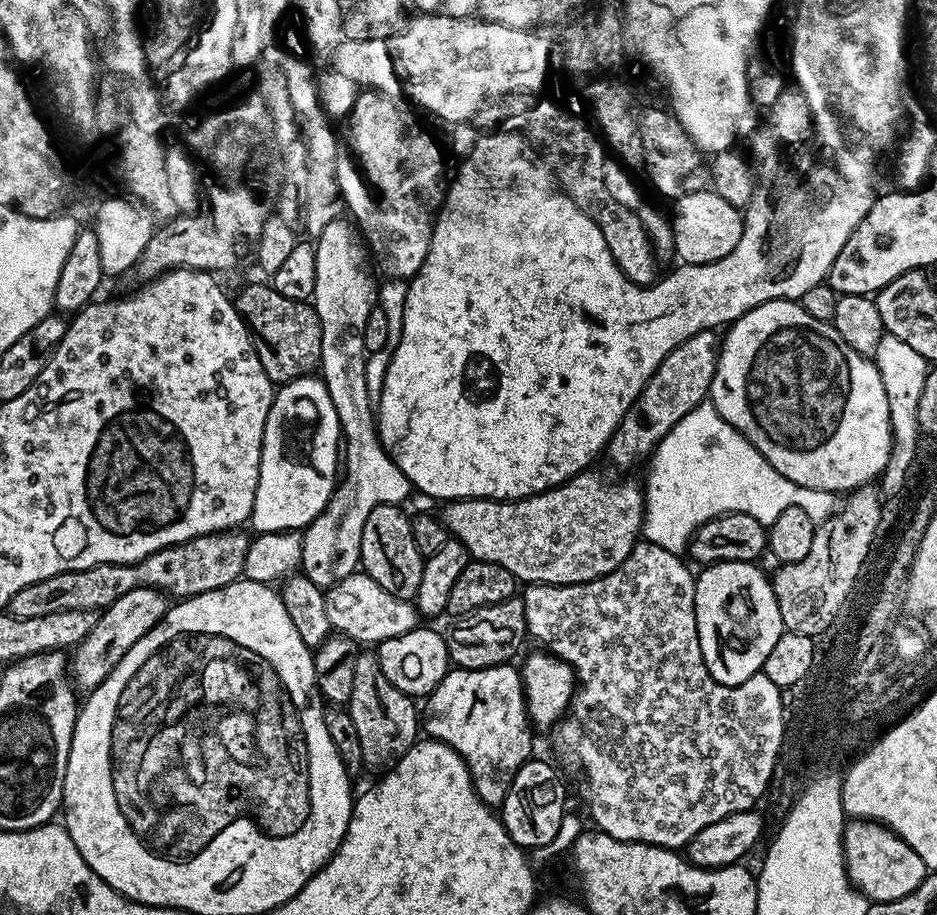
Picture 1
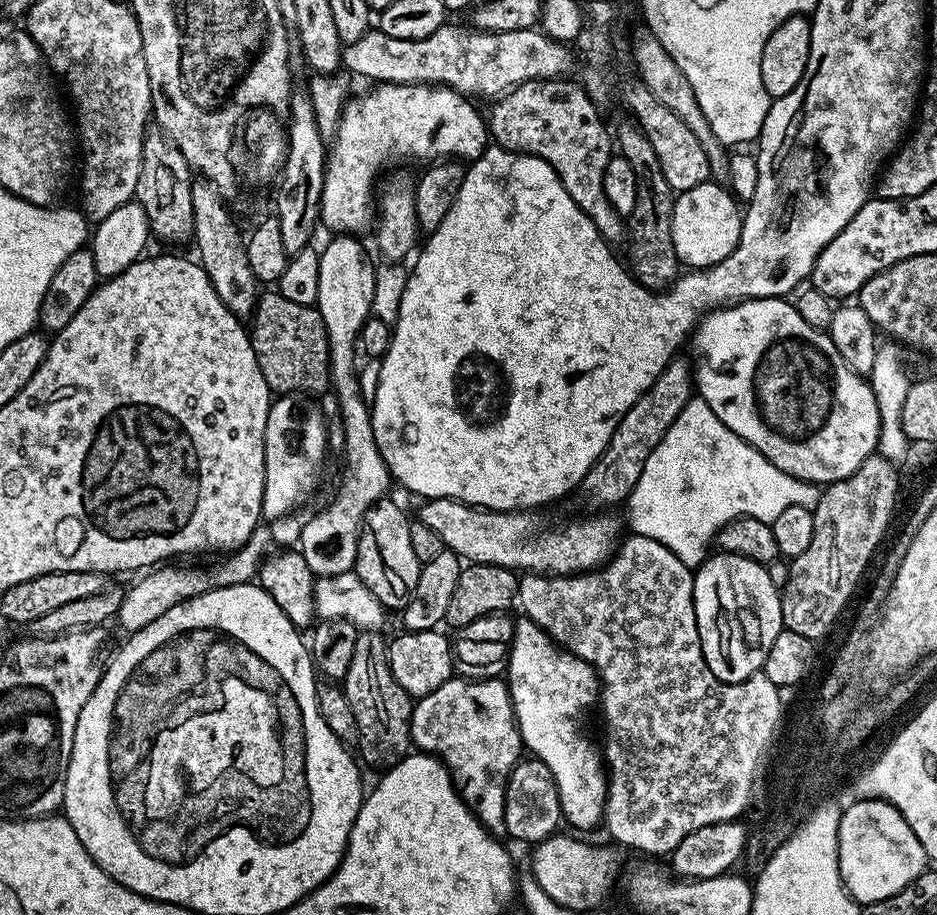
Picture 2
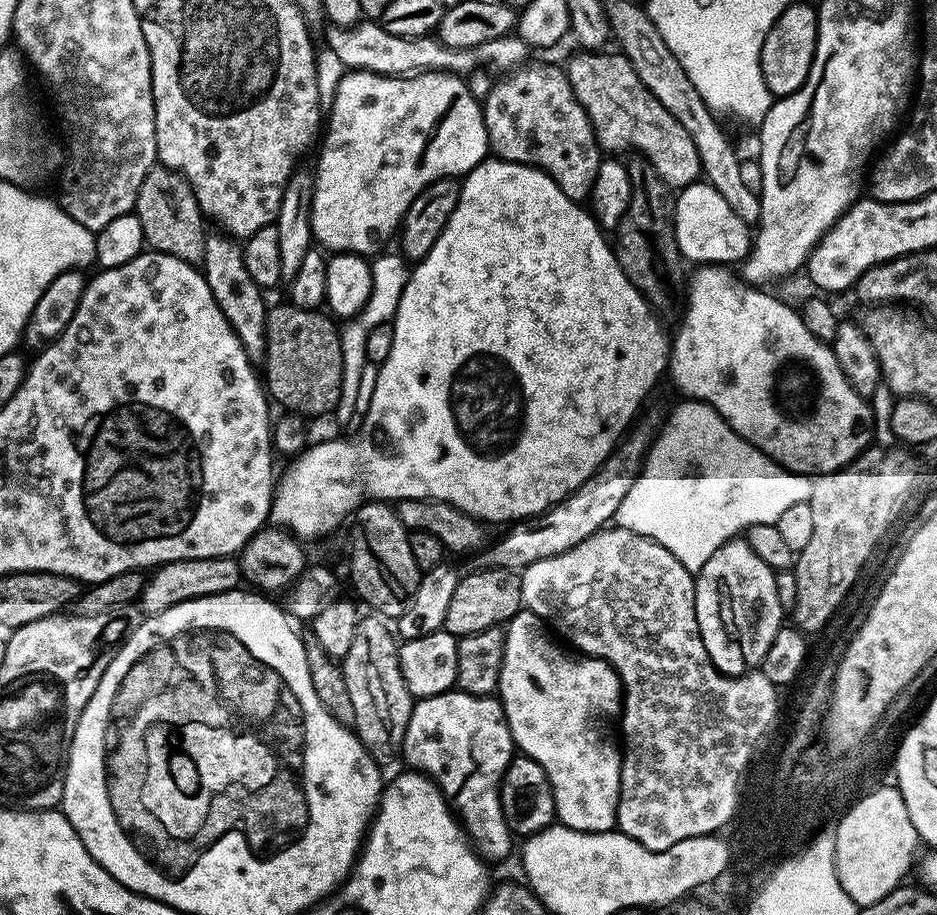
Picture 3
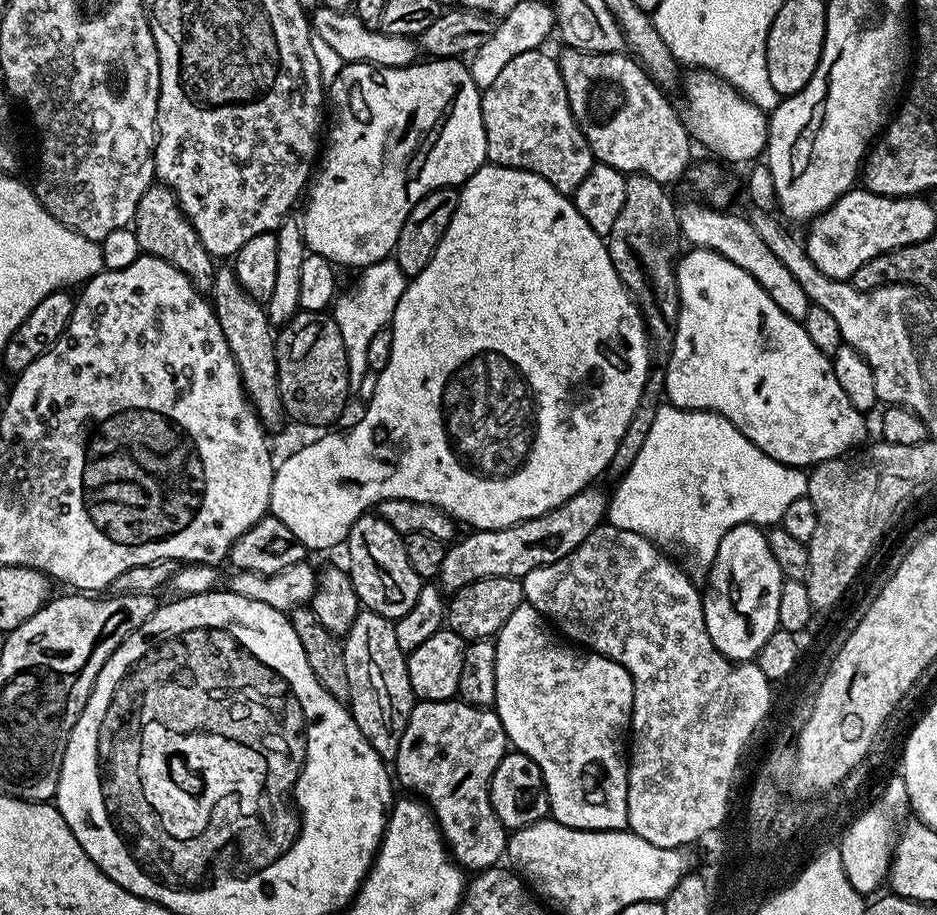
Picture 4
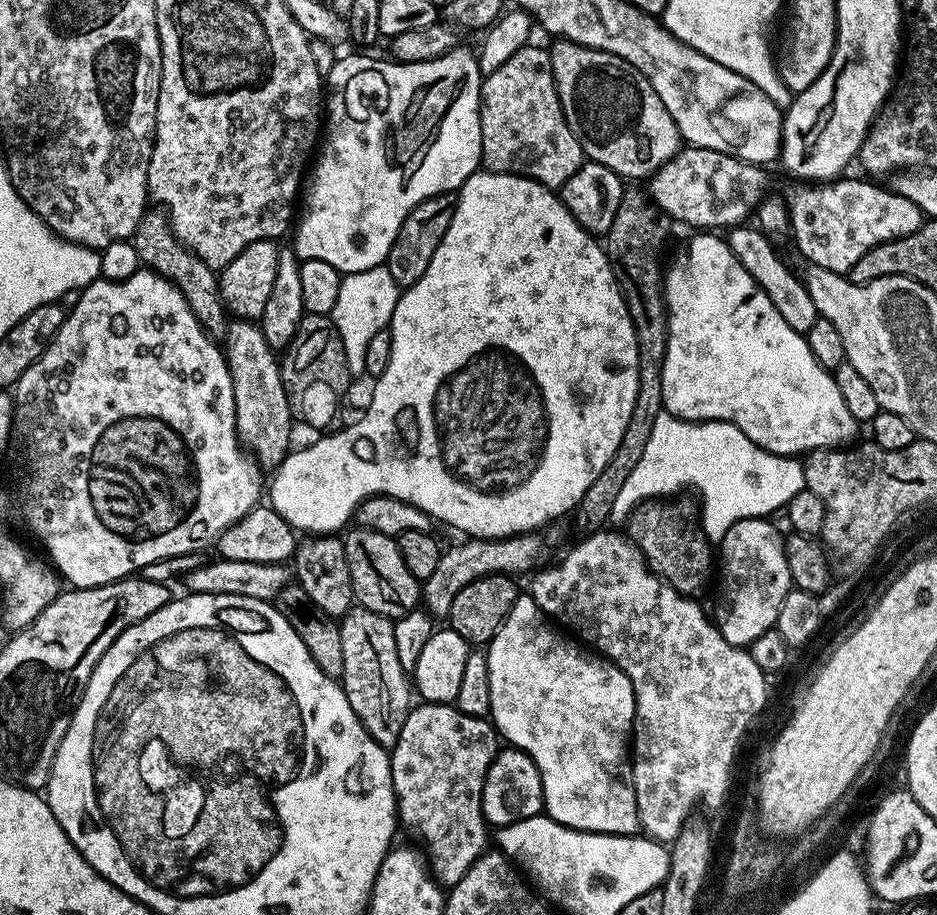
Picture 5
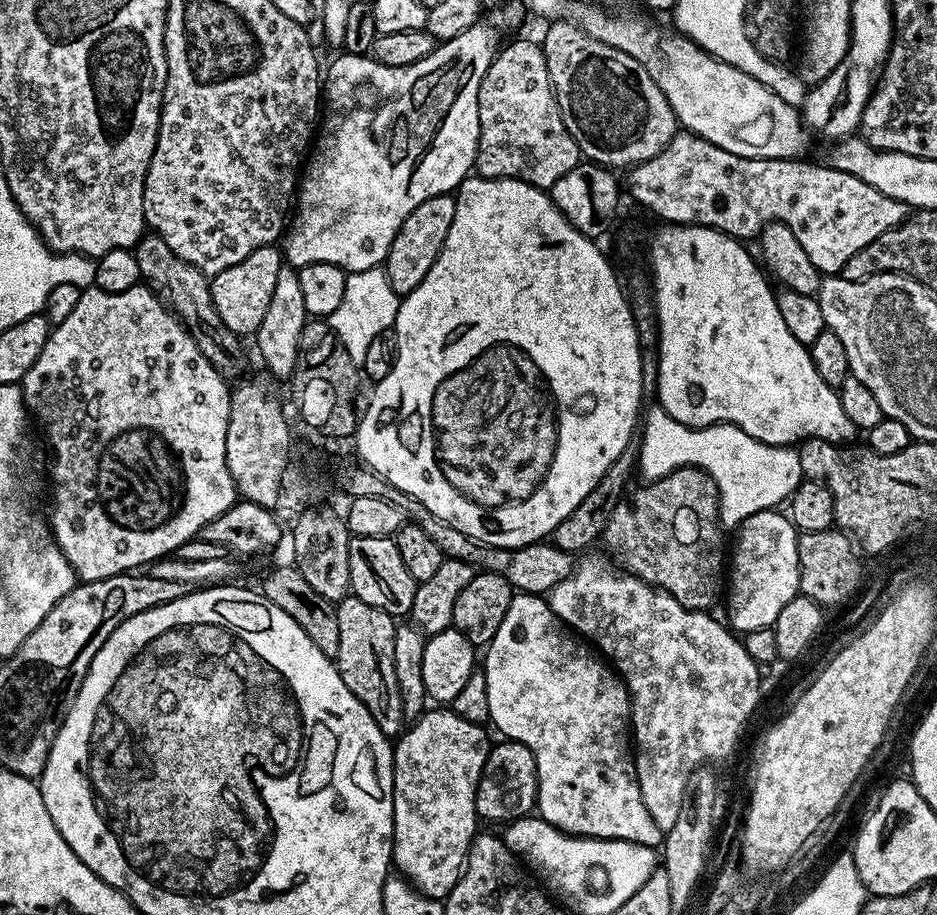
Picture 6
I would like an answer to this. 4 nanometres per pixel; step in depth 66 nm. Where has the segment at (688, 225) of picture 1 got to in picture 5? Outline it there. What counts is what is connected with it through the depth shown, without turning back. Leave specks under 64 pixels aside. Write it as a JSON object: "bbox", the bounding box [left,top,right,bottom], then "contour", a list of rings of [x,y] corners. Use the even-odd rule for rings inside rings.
{"bbox":[727,225,820,335],"contour":[[[749,225],[737,226],[729,231],[727,242],[731,246],[732,253],[741,262],[744,269],[758,282],[770,302],[774,303],[778,314],[789,323],[790,328],[795,332],[807,335],[807,332],[814,326],[814,322],[820,318],[817,307],[809,291],[806,290],[803,281],[784,264],[778,256],[773,241],[760,229]]]}

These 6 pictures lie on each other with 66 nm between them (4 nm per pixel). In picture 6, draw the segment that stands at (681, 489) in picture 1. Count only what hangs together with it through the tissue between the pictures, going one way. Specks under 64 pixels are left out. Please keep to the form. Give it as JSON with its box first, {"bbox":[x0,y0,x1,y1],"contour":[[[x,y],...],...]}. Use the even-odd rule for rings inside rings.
{"bbox":[638,410,801,526],"contour":[[[662,410],[655,411],[649,414],[644,441],[638,444],[639,473],[641,471],[647,481],[655,482],[688,465],[704,468],[717,483],[721,525],[738,526],[746,518],[744,508],[757,510],[756,504],[760,504],[760,500],[768,500],[776,488],[780,488],[780,496],[787,501],[801,487],[800,453],[795,447],[764,444],[732,424],[687,428]]]}

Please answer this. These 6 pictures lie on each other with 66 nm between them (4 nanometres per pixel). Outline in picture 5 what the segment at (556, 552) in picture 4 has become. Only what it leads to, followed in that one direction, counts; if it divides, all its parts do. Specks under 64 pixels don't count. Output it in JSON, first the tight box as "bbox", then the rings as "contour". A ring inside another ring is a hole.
{"bbox":[423,526,564,618],"contour":[[[545,526],[535,532],[523,532],[503,538],[468,538],[463,541],[465,544],[456,544],[453,548],[445,547],[438,558],[438,567],[434,569],[434,574],[430,574],[430,578],[423,581],[423,607],[433,618],[446,618],[462,586],[470,586],[470,582],[501,570],[512,574],[528,571],[531,573],[537,566],[547,565],[553,559],[551,556],[555,554],[556,547],[564,540],[563,530],[556,527],[560,526]]]}

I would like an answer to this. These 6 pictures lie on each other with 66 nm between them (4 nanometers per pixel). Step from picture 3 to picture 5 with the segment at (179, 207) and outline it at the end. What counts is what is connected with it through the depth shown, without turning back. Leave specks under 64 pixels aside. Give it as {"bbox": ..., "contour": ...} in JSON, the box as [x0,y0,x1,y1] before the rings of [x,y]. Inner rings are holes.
{"bbox":[131,211,230,338],"contour":[[[145,211],[144,217],[140,219],[132,235],[131,242],[141,265],[149,272],[156,272],[159,276],[165,276],[180,291],[182,298],[186,298],[190,310],[194,310],[198,322],[209,336],[213,338],[223,337],[230,320],[226,315],[224,301],[220,298],[217,269],[206,266],[206,262],[202,262],[202,258],[198,258],[198,254],[190,251],[172,233],[168,217],[163,211],[155,211]]]}

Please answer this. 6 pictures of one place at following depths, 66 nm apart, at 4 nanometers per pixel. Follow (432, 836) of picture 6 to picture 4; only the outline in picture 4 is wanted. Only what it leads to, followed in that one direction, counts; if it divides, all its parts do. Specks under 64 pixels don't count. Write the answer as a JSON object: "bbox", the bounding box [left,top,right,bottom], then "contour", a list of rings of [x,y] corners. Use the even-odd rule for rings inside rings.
{"bbox":[394,698,510,874],"contour":[[[459,698],[420,700],[413,703],[408,725],[398,746],[398,754],[394,761],[394,776],[399,787],[401,784],[402,787],[409,788],[412,791],[409,793],[415,794],[428,805],[436,818],[436,824],[440,827],[440,834],[444,837],[452,859],[461,869],[472,874],[486,868],[497,867],[505,859],[508,851],[510,832],[504,827],[498,814],[494,814],[494,806],[490,802],[488,791],[490,778],[494,770],[498,770],[498,762],[502,762],[509,748],[508,736],[504,732],[498,714],[492,708],[470,706]]]}

